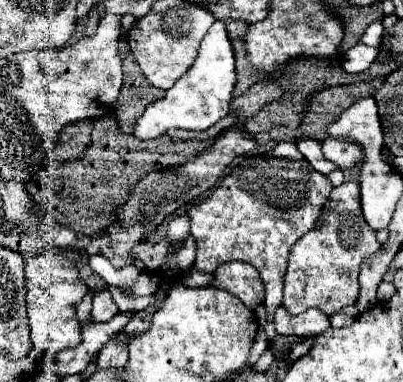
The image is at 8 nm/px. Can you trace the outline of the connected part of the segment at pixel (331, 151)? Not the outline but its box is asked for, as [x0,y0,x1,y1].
[323,137,363,169]

